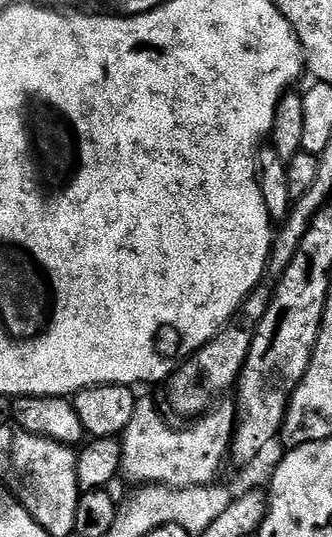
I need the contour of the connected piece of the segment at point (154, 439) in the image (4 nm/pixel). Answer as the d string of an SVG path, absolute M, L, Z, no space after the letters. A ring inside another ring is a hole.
M138 400L131 423L127 423L123 434L120 476L134 481L137 487L167 485L171 489L200 489L205 485L213 485L221 473L221 464L230 456L235 428L235 409L232 404L215 409L206 412L193 423L198 425L190 429L172 429L157 414L151 402Z

